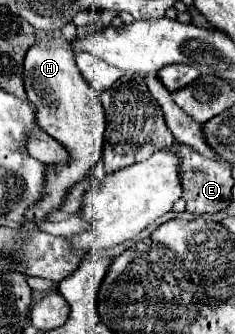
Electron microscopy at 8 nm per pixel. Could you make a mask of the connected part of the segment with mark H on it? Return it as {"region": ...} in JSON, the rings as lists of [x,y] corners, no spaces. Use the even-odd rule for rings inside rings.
{"region":[[[44,35],[38,37],[28,49],[24,59],[24,89],[38,111],[38,127],[50,137],[62,141],[66,149],[74,153],[74,161],[70,161],[70,165],[50,167],[50,193],[46,193],[46,201],[42,201],[34,213],[28,213],[28,221],[38,221],[56,209],[62,203],[66,191],[74,183],[82,181],[90,173],[92,165],[102,157],[106,123],[102,103],[94,89],[82,81],[82,73],[78,73],[74,63],[74,51],[64,37]]]}

